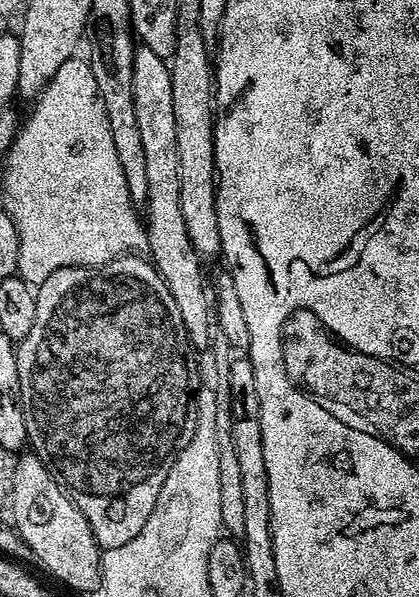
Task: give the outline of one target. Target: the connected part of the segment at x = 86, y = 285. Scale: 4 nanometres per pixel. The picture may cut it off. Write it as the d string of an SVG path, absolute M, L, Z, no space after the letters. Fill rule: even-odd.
M123 254L99 268L61 268L45 273L41 280L42 285L36 288L36 322L32 322L28 338L17 345L20 394L28 426L28 444L33 455L46 463L47 470L65 488L70 501L80 509L84 518L88 518L88 526L92 526L99 549L119 548L124 546L124 542L132 542L132 538L144 530L144 522L148 522L148 514L152 514L156 498L160 498L160 486L164 486L164 478L168 478L172 462L178 457L178 451L192 442L192 434L196 430L195 389L192 384L190 388L192 364L186 361L188 341L176 310L176 298L172 298L158 269L142 254Z

